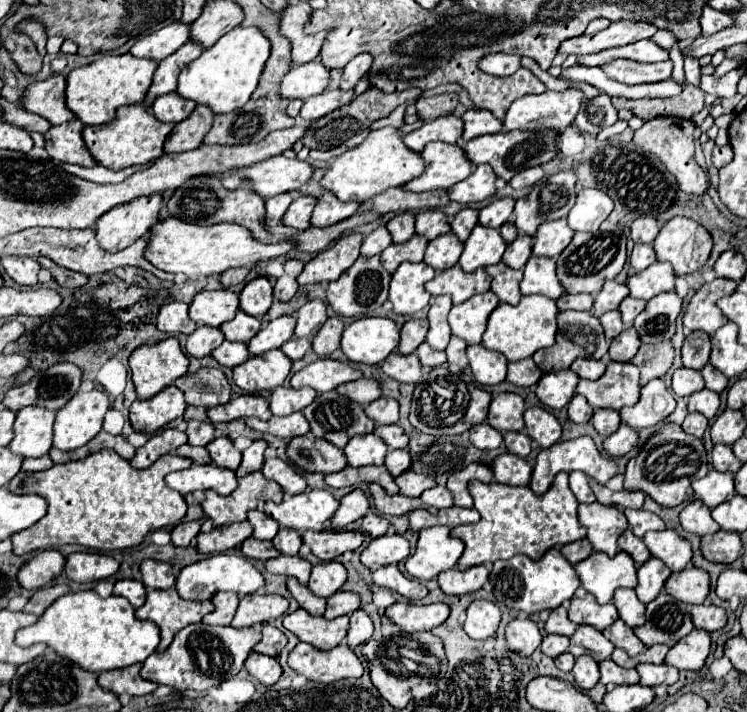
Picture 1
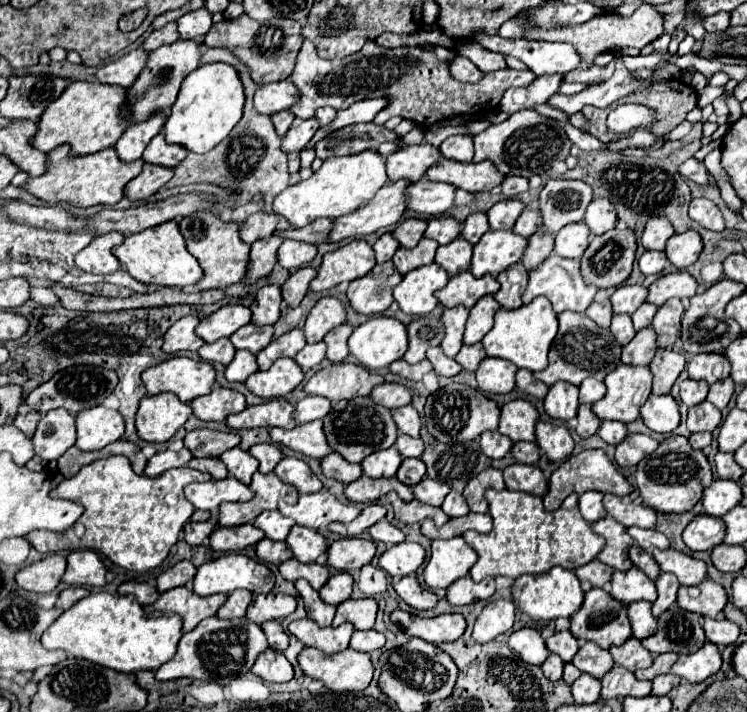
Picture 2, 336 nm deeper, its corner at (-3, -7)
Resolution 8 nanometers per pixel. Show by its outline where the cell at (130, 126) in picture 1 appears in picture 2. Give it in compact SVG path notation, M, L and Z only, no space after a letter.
M59 146L53 152L47 154L47 170L45 174L37 178L29 178L23 184L23 190L31 192L35 198L55 204L55 202L65 202L71 206L79 208L89 208L89 206L113 206L123 198L123 188L125 184L135 178L143 168L143 160L135 160L131 164L125 164L117 158L115 148L105 148L103 152L79 156L79 158L69 158L69 148Z

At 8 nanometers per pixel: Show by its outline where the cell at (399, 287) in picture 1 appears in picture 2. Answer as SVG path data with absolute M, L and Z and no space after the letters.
M435 262L411 270L403 276L403 282L393 290L395 302L405 314L425 316L437 306L437 298L433 294L435 290L443 288L447 280L449 280L447 272Z

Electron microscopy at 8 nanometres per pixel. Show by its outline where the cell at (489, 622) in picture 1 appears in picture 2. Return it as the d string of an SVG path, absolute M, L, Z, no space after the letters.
M493 600L477 616L473 638L479 644L493 640L495 636L507 632L515 622L515 604L513 600Z

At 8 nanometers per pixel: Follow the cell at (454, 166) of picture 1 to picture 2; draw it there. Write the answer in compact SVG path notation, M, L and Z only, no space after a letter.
M407 180L385 184L371 202L361 206L359 210L345 214L333 222L331 234L327 242L341 242L345 238L367 236L385 226L393 226L401 220L405 212L405 188Z

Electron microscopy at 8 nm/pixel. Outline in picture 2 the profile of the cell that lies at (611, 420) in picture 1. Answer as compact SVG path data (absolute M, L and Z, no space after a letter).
M605 420L597 432L607 444L617 446L625 436L627 436L627 426L623 422L613 422L613 420Z

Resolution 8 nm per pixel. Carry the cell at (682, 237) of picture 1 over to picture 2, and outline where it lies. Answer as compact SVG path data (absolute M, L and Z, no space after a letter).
M687 230L683 234L675 234L667 242L667 248L665 248L667 258L679 270L685 270L691 264L695 264L697 258L699 258L699 254L701 254L701 250L703 250L701 236L695 230Z

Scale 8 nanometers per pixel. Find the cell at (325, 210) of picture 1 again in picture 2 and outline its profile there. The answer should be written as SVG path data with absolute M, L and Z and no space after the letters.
M283 240L277 250L277 264L285 270L295 270L309 264L317 254L317 246L297 242L297 240Z

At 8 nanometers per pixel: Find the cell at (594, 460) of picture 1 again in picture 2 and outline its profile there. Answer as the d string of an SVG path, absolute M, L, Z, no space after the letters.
M583 450L581 454L577 456L571 456L567 458L549 478L549 492L543 496L543 502L545 502L545 510L557 510L561 506L561 502L571 494L571 492L577 492L577 494L583 494L583 492L589 492L589 490L597 490L597 492L611 492L611 494L617 494L617 496L627 496L631 494L635 488L631 482L627 482L627 478L611 464L611 460L607 458L607 454L603 450Z

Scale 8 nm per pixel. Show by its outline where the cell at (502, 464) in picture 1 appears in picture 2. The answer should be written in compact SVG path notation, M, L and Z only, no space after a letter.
M511 464L503 470L505 484L509 490L527 492L533 496L545 496L547 494L547 480L539 466L527 466L527 464Z

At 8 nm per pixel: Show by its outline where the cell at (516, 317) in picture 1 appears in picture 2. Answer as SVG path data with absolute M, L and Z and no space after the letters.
M537 296L531 304L517 310L499 308L495 314L495 326L485 334L481 344L485 346L487 356L503 358L513 362L519 368L539 372L547 368L547 352L557 334L557 314L551 308L551 302L543 296Z

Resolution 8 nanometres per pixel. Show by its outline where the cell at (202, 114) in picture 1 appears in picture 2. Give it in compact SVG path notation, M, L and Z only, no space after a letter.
M143 164L143 172L125 186L125 190L123 190L125 198L129 198L129 200L145 200L151 194L155 194L161 186L165 186L171 178L173 178L171 168Z

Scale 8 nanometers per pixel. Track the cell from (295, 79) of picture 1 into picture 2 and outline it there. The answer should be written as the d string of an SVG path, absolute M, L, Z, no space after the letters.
M287 78L283 82L271 82L271 84L261 84L255 90L253 106L259 114L275 114L281 110L287 110L291 104L295 104L299 98L293 82Z

